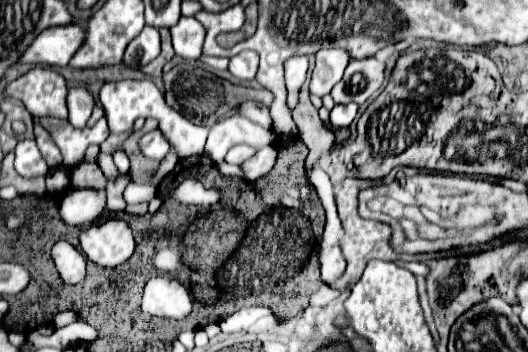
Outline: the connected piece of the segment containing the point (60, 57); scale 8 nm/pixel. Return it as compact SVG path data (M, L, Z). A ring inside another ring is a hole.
M84 24L48 28L36 36L36 40L32 42L32 46L28 46L20 62L66 66L78 52L78 48L84 44L84 40L86 40Z

